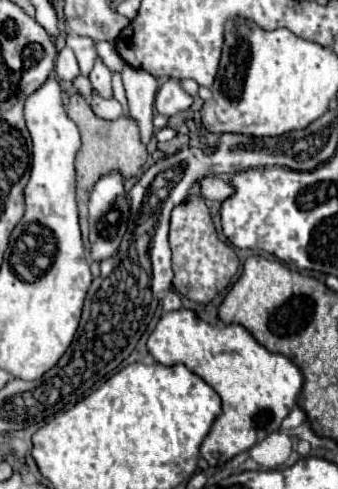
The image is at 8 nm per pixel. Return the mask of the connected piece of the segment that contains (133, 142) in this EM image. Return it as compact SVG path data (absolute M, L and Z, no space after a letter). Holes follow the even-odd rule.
M73 94L71 100L69 100L69 106L67 106L67 116L77 124L79 132L81 132L81 150L77 152L77 160L75 160L75 168L77 168L77 204L79 204L79 222L81 222L81 232L83 232L83 244L85 244L85 254L87 254L87 260L89 260L89 240L87 240L87 200L89 200L89 194L93 190L93 184L117 170L121 172L121 176L125 180L129 178L135 178L141 170L143 170L143 164L147 160L147 150L139 138L139 128L137 128L137 122L129 116L121 116L119 120L115 122L107 122L103 118L97 118L91 108L89 108L89 102L79 96L79 94ZM97 126L105 126L107 128L107 138L97 138Z

